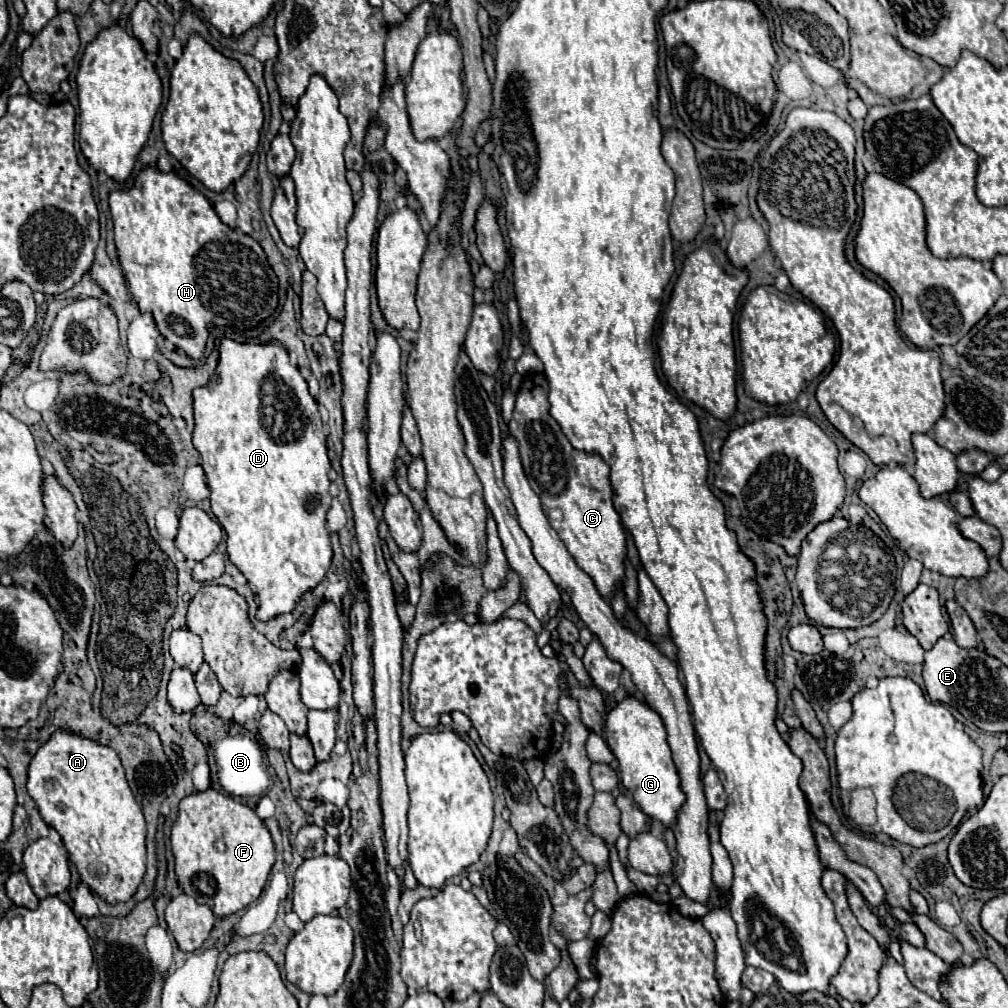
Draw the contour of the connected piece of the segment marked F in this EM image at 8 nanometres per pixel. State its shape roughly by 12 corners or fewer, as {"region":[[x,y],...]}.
{"region":[[213,787],[181,799],[183,891],[231,915],[275,863],[257,813]]}

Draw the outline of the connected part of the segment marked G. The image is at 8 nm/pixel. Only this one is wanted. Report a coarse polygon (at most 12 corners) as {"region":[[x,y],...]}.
{"region":[[635,695],[603,731],[621,783],[671,827],[685,801],[661,715]]}

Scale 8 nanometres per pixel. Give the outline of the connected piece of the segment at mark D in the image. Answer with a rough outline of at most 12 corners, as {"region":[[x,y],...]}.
{"region":[[225,337],[193,445],[229,559],[287,613],[325,577],[331,463],[281,341]]}

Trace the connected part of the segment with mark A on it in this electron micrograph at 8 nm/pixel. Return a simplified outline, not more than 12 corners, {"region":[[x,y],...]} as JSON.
{"region":[[61,727],[27,791],[89,889],[131,899],[145,817],[117,753]]}

